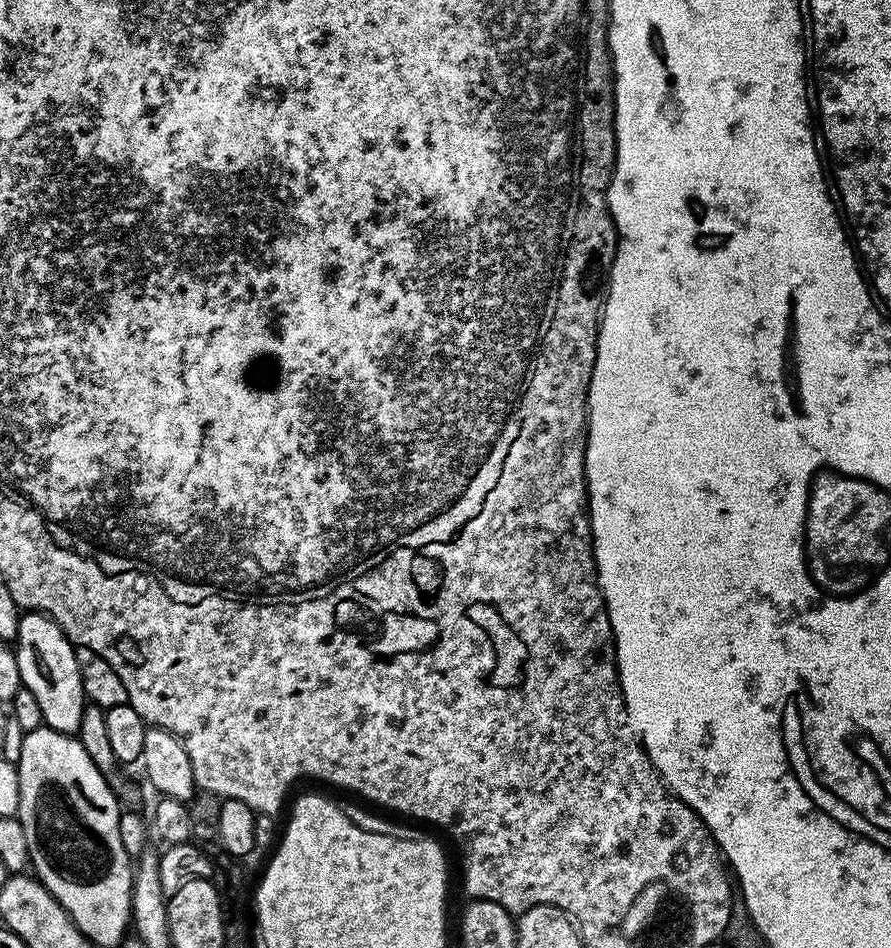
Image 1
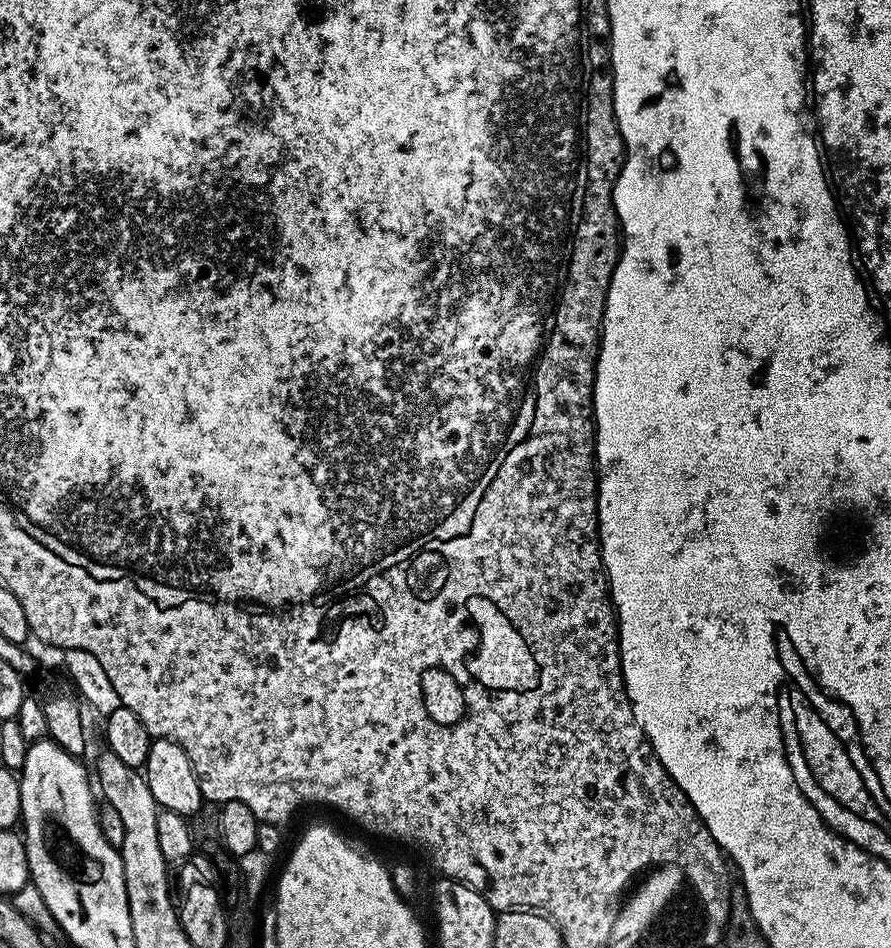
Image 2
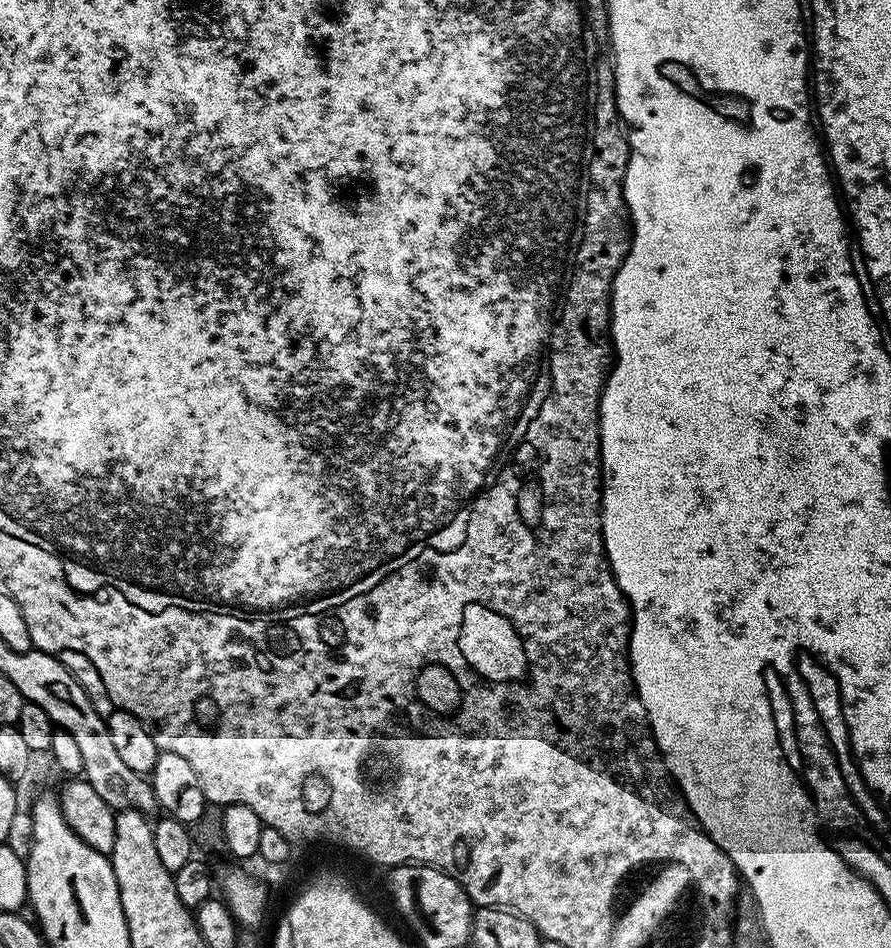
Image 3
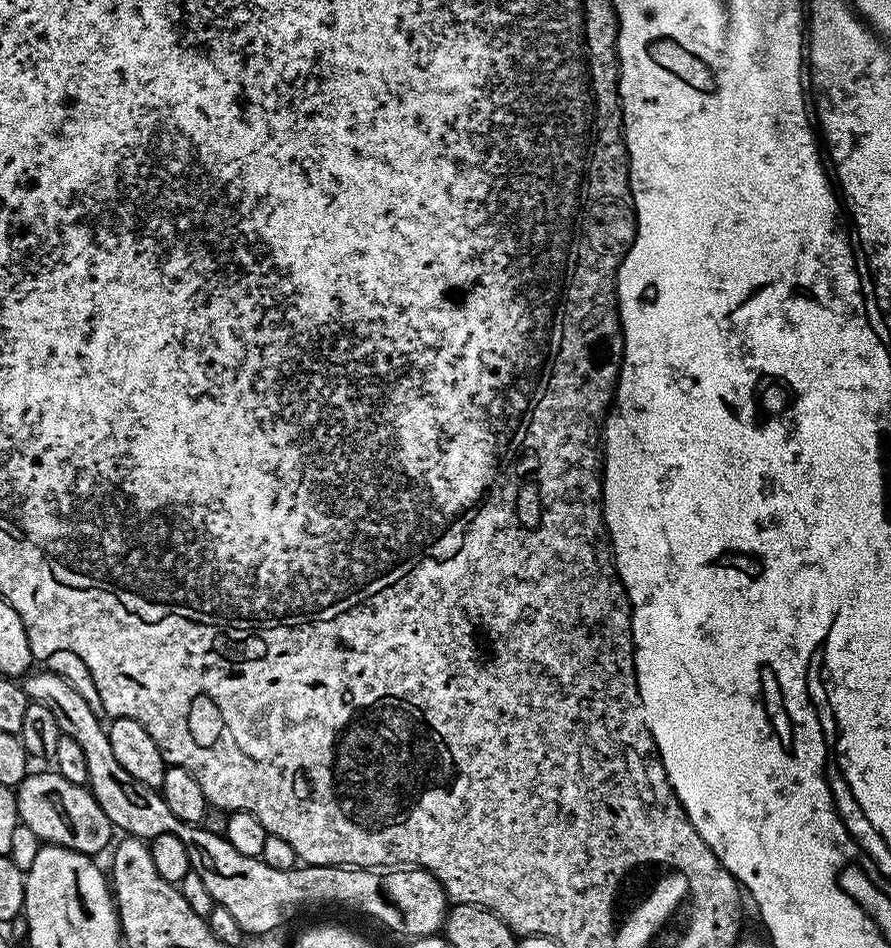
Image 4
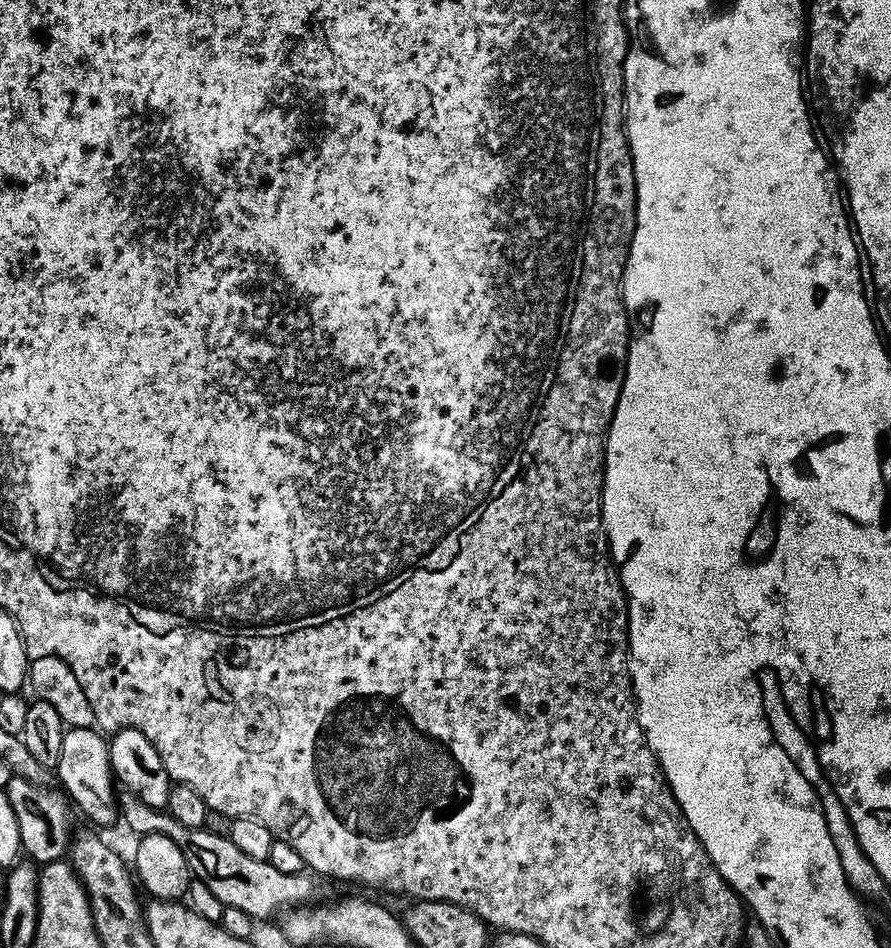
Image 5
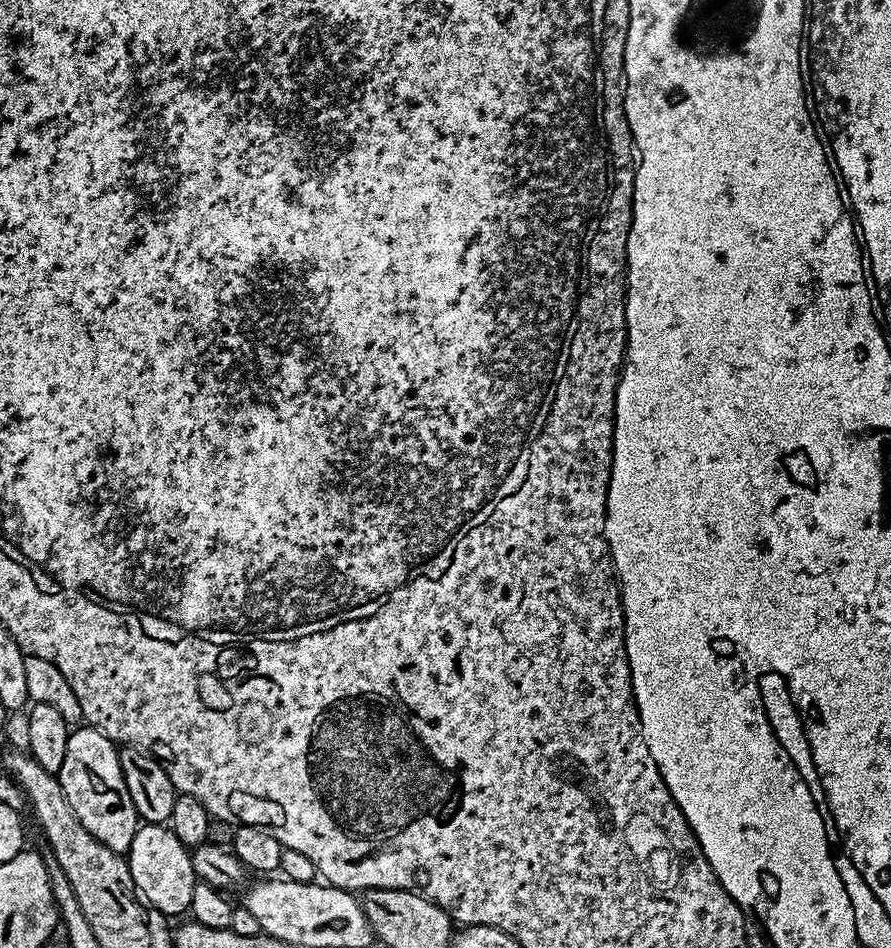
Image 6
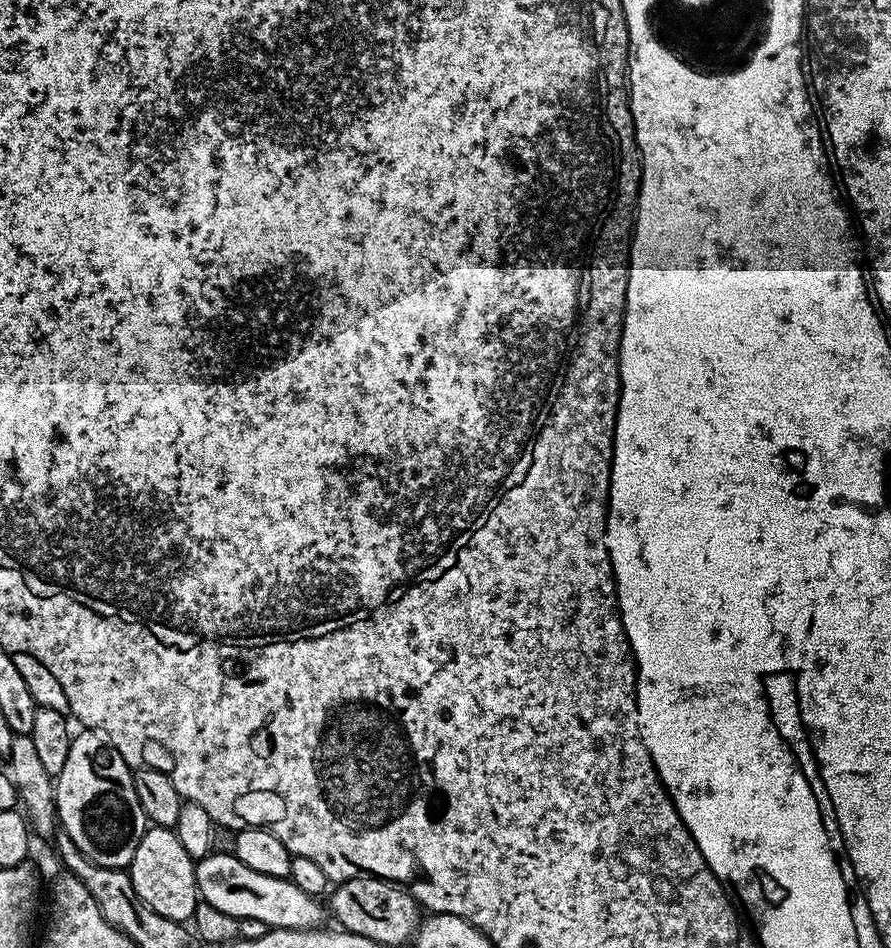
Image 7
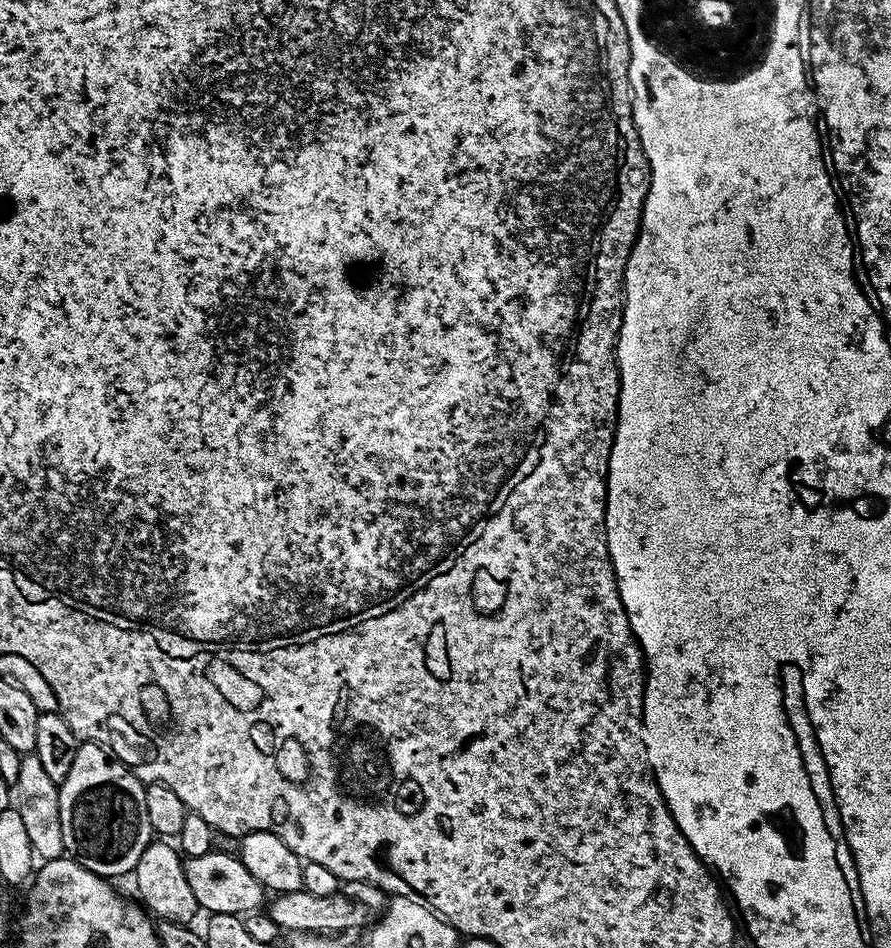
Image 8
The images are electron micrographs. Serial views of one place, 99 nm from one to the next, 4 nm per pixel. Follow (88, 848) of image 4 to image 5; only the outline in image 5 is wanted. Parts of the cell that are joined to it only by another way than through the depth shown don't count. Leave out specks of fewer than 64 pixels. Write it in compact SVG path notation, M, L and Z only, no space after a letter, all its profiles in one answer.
M12 776L7 786L10 807L18 817L18 830L22 830L21 849L28 852L37 865L43 866L54 860L64 860L69 855L70 845L74 839L72 816L68 813L70 804L59 791L51 792L51 787L32 784L21 776Z

